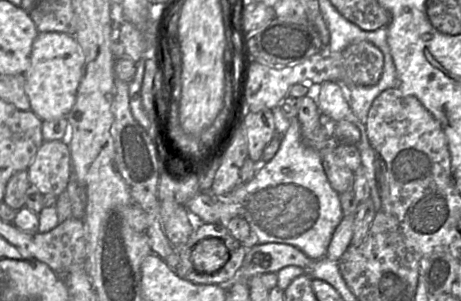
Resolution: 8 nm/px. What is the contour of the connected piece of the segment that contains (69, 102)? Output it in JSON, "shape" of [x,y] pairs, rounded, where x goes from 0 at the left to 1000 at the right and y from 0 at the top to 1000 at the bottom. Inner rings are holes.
{"shape":[[[85,110],[72,146],[65,219],[52,243],[67,362],[91,402],[143,389],[156,365],[178,256],[182,176],[158,116]]]}

